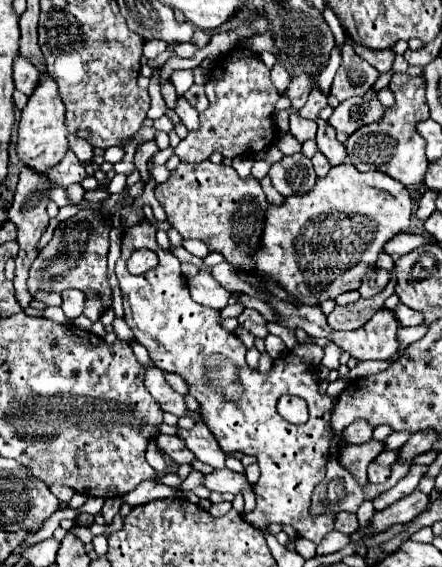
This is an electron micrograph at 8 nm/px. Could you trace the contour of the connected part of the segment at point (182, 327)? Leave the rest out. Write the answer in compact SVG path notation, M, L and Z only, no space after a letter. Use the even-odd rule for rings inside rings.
M147 220L133 226L133 228L127 228L123 232L121 258L115 264L115 276L119 280L119 288L123 294L125 320L131 326L135 340L149 350L151 358L155 360L155 364L163 372L173 372L173 374L179 374L187 380L189 394L195 396L197 402L201 404L201 416L203 416L207 428L219 440L219 446L223 450L243 452L243 454L251 454L257 458L257 464L261 468L259 482L253 486L257 506L253 512L243 512L243 518L259 530L267 528L269 524L291 524L301 538L307 538L307 540L319 544L323 540L323 536L333 530L335 514L311 516L309 506L311 506L313 488L325 478L327 462L331 460L331 444L333 444L331 440L337 436L335 430L331 428L331 412L335 406L335 398L331 398L327 394L319 394L317 370L311 364L303 362L295 354L287 352L285 356L279 356L273 362L271 374L259 374L259 370L249 368L245 362L247 348L243 346L243 342L235 336L235 332L229 332L221 326L221 316L217 310L201 306L201 304L191 300L187 282L183 280L181 270L179 270L181 262L171 252L163 250L155 242L155 232L157 232L157 228L151 226ZM137 248L155 250L155 254L159 256L159 266L155 270L145 272L143 276L131 276L127 272L127 266L125 266L131 252ZM283 394L293 394L293 396L299 396L307 402L307 406L309 406L309 422L307 424L295 426L279 416L277 400Z

